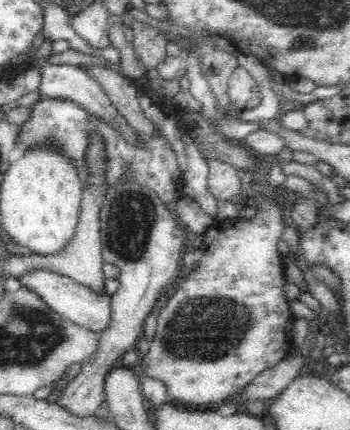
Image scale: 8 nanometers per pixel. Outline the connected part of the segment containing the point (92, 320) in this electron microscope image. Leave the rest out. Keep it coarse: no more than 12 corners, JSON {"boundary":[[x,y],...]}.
{"boundary":[[30,270],[20,283],[56,314],[101,334],[111,295],[67,275]]}

